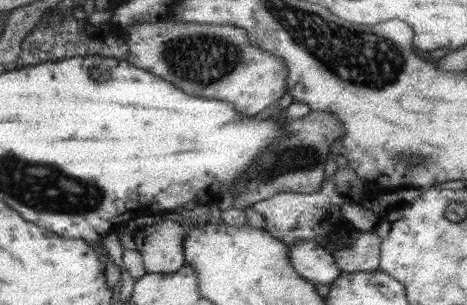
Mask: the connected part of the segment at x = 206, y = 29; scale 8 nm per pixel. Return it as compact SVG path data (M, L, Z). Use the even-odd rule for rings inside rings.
M157 22L128 24L125 30L128 55L125 60L134 67L153 72L163 80L169 80L173 86L189 92L191 96L205 96L215 100L229 100L237 112L243 116L253 116L267 108L272 102L278 101L286 94L286 64L259 48L253 48L247 42L247 36L241 28L235 26L211 26L211 24L183 24L183 22Z

